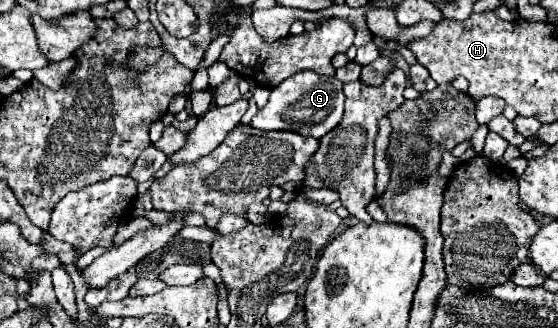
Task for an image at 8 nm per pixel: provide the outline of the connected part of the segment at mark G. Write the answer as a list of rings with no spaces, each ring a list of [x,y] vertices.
[[[310,70],[298,72],[272,88],[268,104],[262,110],[258,110],[250,126],[260,130],[290,130],[302,136],[322,138],[326,132],[336,128],[342,118],[344,112],[342,86],[344,82],[336,80],[334,76],[320,76]]]

